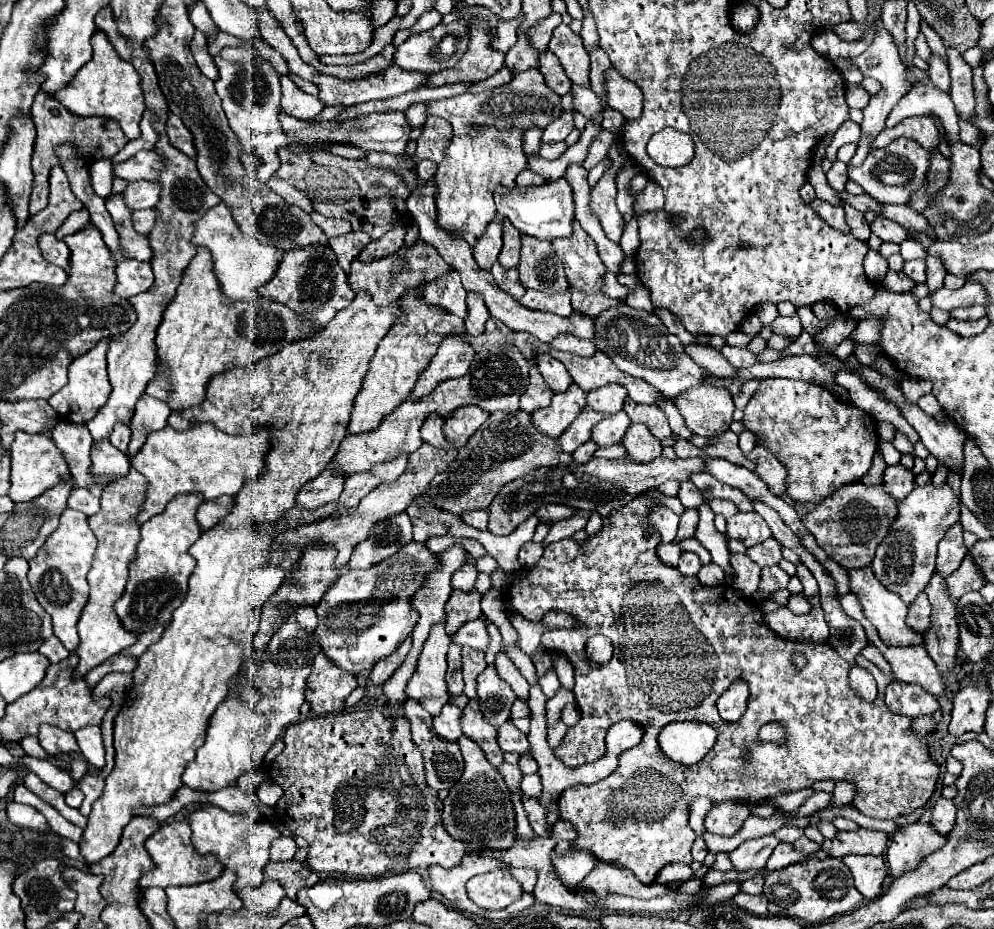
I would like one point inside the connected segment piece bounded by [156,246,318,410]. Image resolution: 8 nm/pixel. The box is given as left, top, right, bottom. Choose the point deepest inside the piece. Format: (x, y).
(203, 332)

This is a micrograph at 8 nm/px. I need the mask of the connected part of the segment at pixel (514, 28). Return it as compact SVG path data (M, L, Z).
M524 14L506 20L504 24L498 24L498 32L496 32L496 40L492 42L492 46L496 46L496 50L508 50L510 46L516 44L518 40L518 28L524 22Z

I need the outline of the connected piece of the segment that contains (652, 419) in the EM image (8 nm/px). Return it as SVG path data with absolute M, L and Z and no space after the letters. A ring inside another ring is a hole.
M626 398L624 402L624 412L630 416L630 420L636 424L636 422L642 422L646 424L652 434L660 440L672 436L672 430L668 426L668 420L666 420L666 414L662 412L662 408L658 408L656 404L636 404L632 402L632 398Z

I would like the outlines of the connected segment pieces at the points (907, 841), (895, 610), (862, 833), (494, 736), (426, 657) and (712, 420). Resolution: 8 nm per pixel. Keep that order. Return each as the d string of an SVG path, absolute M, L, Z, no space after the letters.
M916 820L898 830L890 838L890 846L886 852L888 868L892 878L900 878L900 874L916 870L928 854L934 854L944 846L948 838L940 834L932 822Z
M870 566L864 568L856 568L856 570L848 570L850 574L850 590L858 592L862 596L862 606L864 606L864 614L866 618L874 624L874 628L878 630L882 642L886 646L924 646L924 634L912 630L906 624L906 614L908 614L908 606L904 606L902 598L898 594L892 594L890 590L886 590L872 574Z
M858 828L854 832L838 832L832 840L824 840L822 850L832 858L844 858L848 854L872 854L880 856L886 848L888 834Z
M476 698L462 710L462 732L482 748L490 764L498 768L498 764L504 762L504 752L498 744L498 728L484 718Z
M444 622L432 630L432 638L424 644L424 654L420 654L420 666L412 682L408 682L408 696L416 698L432 716L450 702L446 690L446 652L450 646L450 636L444 632Z
M710 384L698 386L696 390L688 390L688 394L680 394L674 398L686 426L706 438L714 438L722 434L732 424L734 404L732 396L726 388L716 388Z

